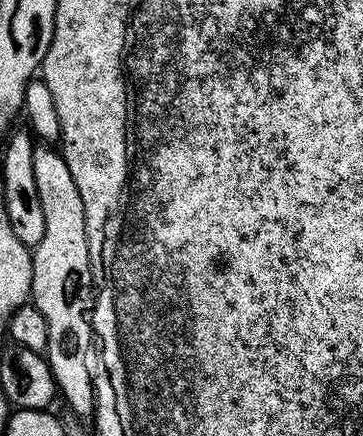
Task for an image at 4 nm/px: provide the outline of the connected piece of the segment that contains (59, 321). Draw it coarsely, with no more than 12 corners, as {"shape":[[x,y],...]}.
{"shape":[[35,145],[45,236],[30,300],[76,418],[95,412],[85,203],[58,148]]}

